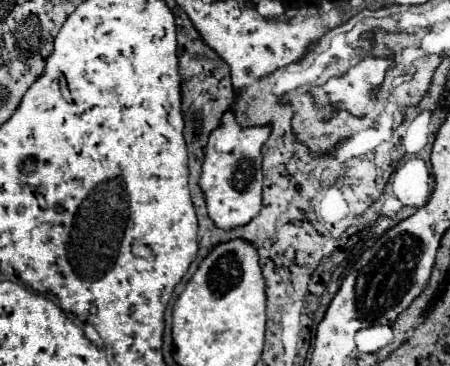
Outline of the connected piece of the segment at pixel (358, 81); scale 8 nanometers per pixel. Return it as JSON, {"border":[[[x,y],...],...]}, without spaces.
{"border":[[[364,58],[344,76],[330,78],[322,88],[312,90],[318,108],[324,110],[328,104],[336,102],[356,116],[366,114],[368,104],[372,102],[372,90],[384,80],[384,72],[390,66],[392,58]]]}

